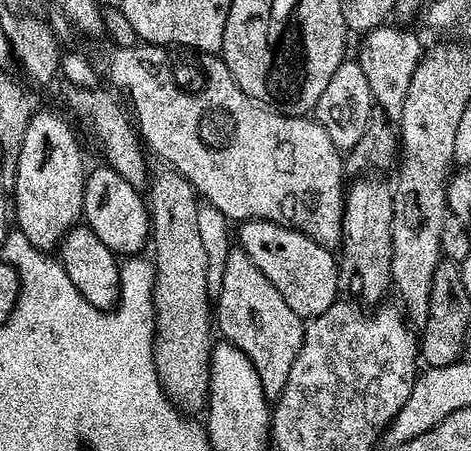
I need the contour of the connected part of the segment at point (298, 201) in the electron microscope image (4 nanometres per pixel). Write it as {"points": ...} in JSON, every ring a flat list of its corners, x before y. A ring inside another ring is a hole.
{"points":[[138,43,129,49,114,48,112,52,105,65,109,72,108,84,114,90,129,92,128,108,144,148,168,168,186,177,204,204,215,207,233,223,270,221,315,239,324,249,336,250,340,246,347,192,345,163,342,150,331,143,331,135,323,131,316,119,309,115,288,117,248,97,217,55,204,58,201,88,186,91,174,83,171,61,168,56,165,58,166,50,162,46]]}

